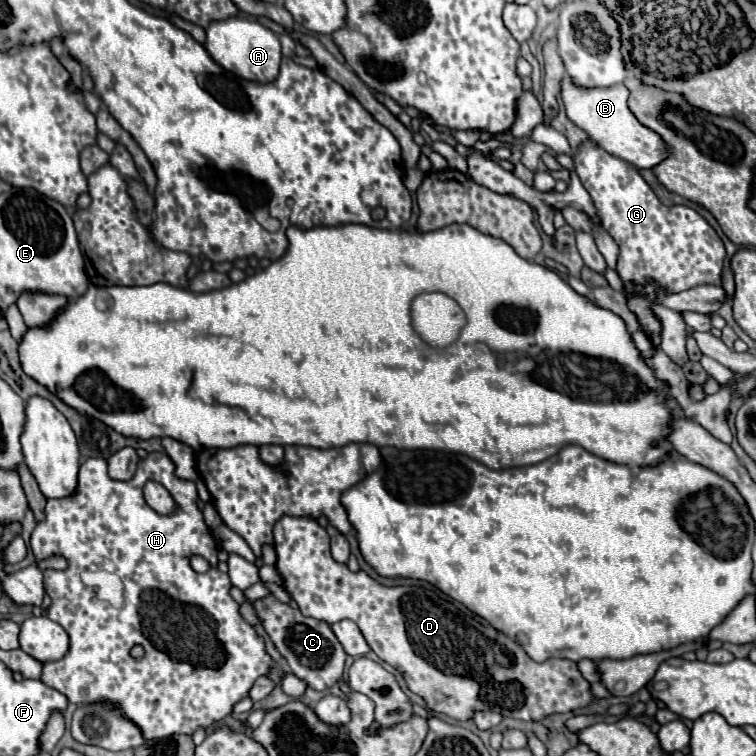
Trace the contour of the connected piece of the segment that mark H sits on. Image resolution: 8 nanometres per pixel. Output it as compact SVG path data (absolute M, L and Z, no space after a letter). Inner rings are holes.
M152 452L150 456L146 456L144 460L138 462L138 470L134 474L132 480L126 480L126 482L120 482L120 480L112 480L108 476L108 462L106 460L100 460L100 458L92 458L92 460L86 460L82 466L80 466L80 472L78 472L78 486L76 486L76 492L72 496L66 496L64 500L56 500L56 498L50 498L46 502L46 520L36 524L32 536L30 536L30 548L36 548L36 560L44 560L50 558L50 556L64 556L68 566L66 570L44 570L44 588L46 592L50 594L52 598L52 606L48 608L48 618L58 622L70 636L70 648L66 652L64 658L60 660L54 660L54 662L46 662L44 664L44 670L42 670L42 682L48 684L50 688L62 692L70 702L74 704L90 704L90 702L110 702L110 704L116 704L126 718L130 718L134 724L140 726L142 734L146 740L156 740L156 738L166 738L166 736L172 736L172 734L194 734L194 730L198 726L212 726L214 722L220 722L224 716L228 716L234 708L234 704L242 698L248 696L248 690L252 688L254 680L258 676L264 676L270 668L270 656L266 654L264 650L264 640L254 632L254 628L250 624L246 624L238 612L238 604L232 600L230 596L230 578L220 572L216 568L216 554L218 554L218 544L216 544L216 538L214 534L210 532L210 528L206 526L204 518L202 518L202 512L198 510L196 506L196 484L192 480L182 480L174 474L176 466L174 462L170 460L170 456L166 452ZM148 480L156 480L160 484L164 484L164 488L174 496L176 500L176 512L174 514L168 514L168 516L160 516L158 512L154 512L146 500L144 500L144 494L142 494L142 488ZM192 556L202 556L210 562L210 570L206 574L200 574L200 572L194 572L192 566L190 566L190 558ZM82 570L106 570L106 572L114 572L122 578L124 586L126 586L126 606L122 610L114 608L112 604L108 602L102 602L102 600L96 600L94 598L94 592L92 588L88 588L86 584L82 584L80 580L80 572ZM136 644L142 644L144 650L146 650L146 656L142 660L134 660L130 656L130 650L132 646Z

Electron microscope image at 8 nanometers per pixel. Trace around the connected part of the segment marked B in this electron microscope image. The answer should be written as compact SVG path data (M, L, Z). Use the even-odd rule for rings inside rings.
M564 76L560 82L560 96L566 108L566 116L608 154L622 158L636 168L648 170L666 158L666 144L662 138L650 128L642 126L630 112L626 104L628 90L624 84L616 84L612 88L580 88L572 82L570 76Z

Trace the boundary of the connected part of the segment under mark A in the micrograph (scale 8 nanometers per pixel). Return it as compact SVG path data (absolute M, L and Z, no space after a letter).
M226 18L226 20L214 20L206 28L206 50L210 56L228 72L244 78L244 80L256 80L256 82L272 82L278 76L280 68L280 40L278 36L252 20L246 18Z

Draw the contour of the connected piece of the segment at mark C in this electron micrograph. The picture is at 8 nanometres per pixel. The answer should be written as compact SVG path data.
M272 594L256 600L254 610L256 610L266 634L274 642L276 650L286 658L290 670L296 676L300 676L302 680L306 680L310 688L328 690L332 684L336 684L342 678L346 652L344 652L342 644L338 642L338 638L334 636L328 622L304 616L298 608L292 608L290 604L280 602Z

